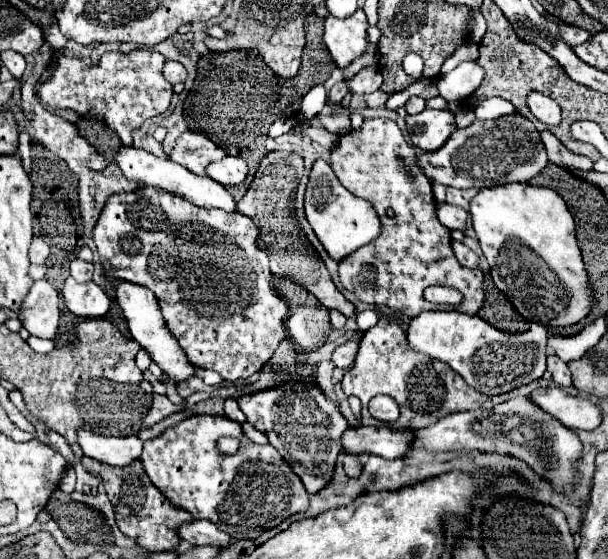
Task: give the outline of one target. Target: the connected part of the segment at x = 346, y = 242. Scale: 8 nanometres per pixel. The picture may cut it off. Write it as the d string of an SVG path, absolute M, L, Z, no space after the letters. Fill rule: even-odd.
M317 159L311 169L305 197L305 215L315 235L335 261L341 261L355 249L371 243L381 233L381 221L375 209L365 199L359 199L351 191L347 191L333 173L333 169L329 167L329 163L323 159Z

